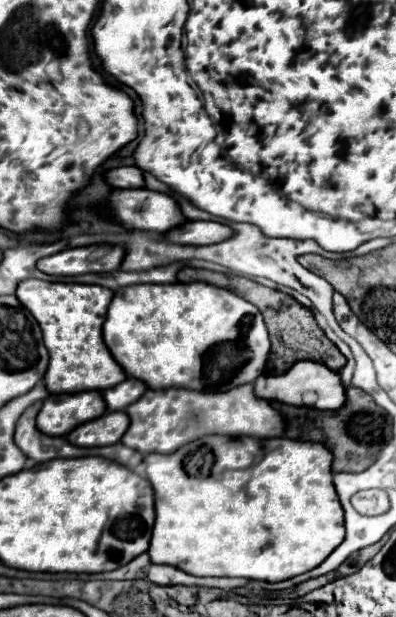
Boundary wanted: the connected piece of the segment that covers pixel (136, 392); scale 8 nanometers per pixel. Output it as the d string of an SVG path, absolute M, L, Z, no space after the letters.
M126 379L120 385L106 389L102 395L108 411L124 411L130 403L140 399L144 391L146 391L144 383L138 383L138 379Z

